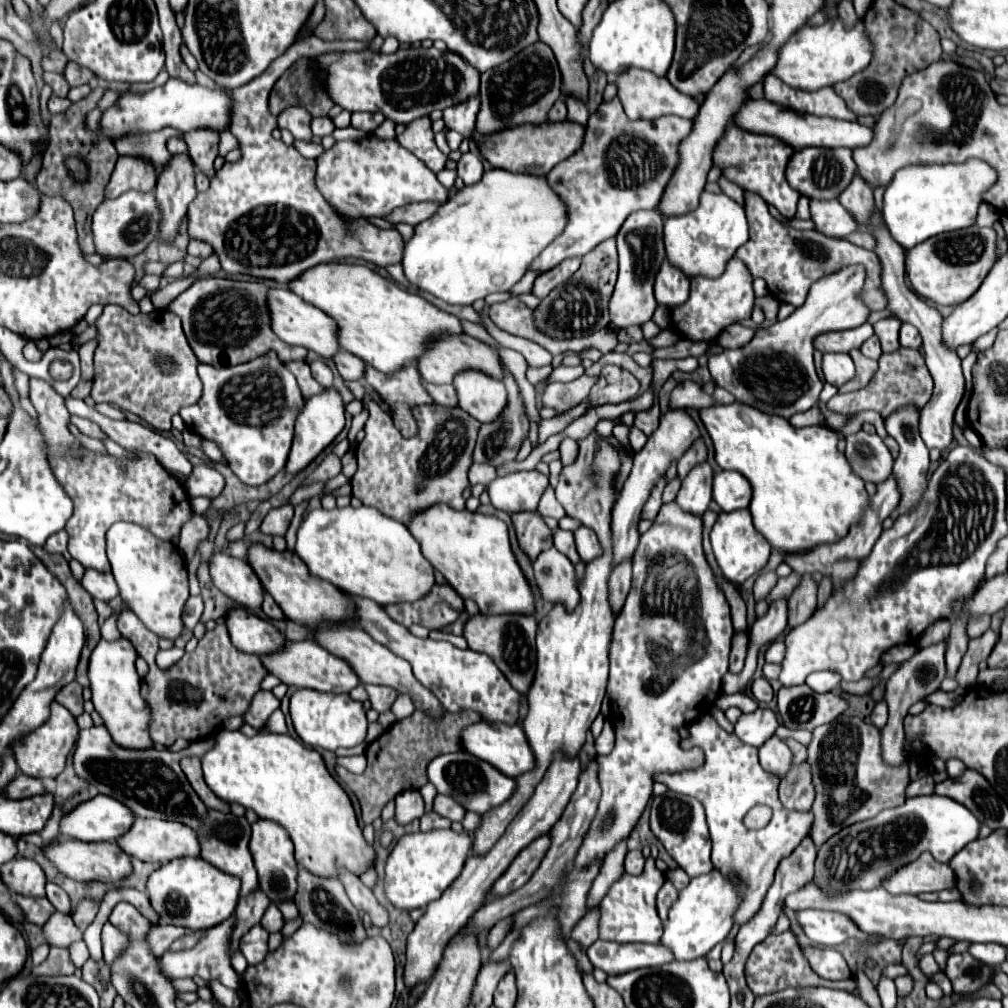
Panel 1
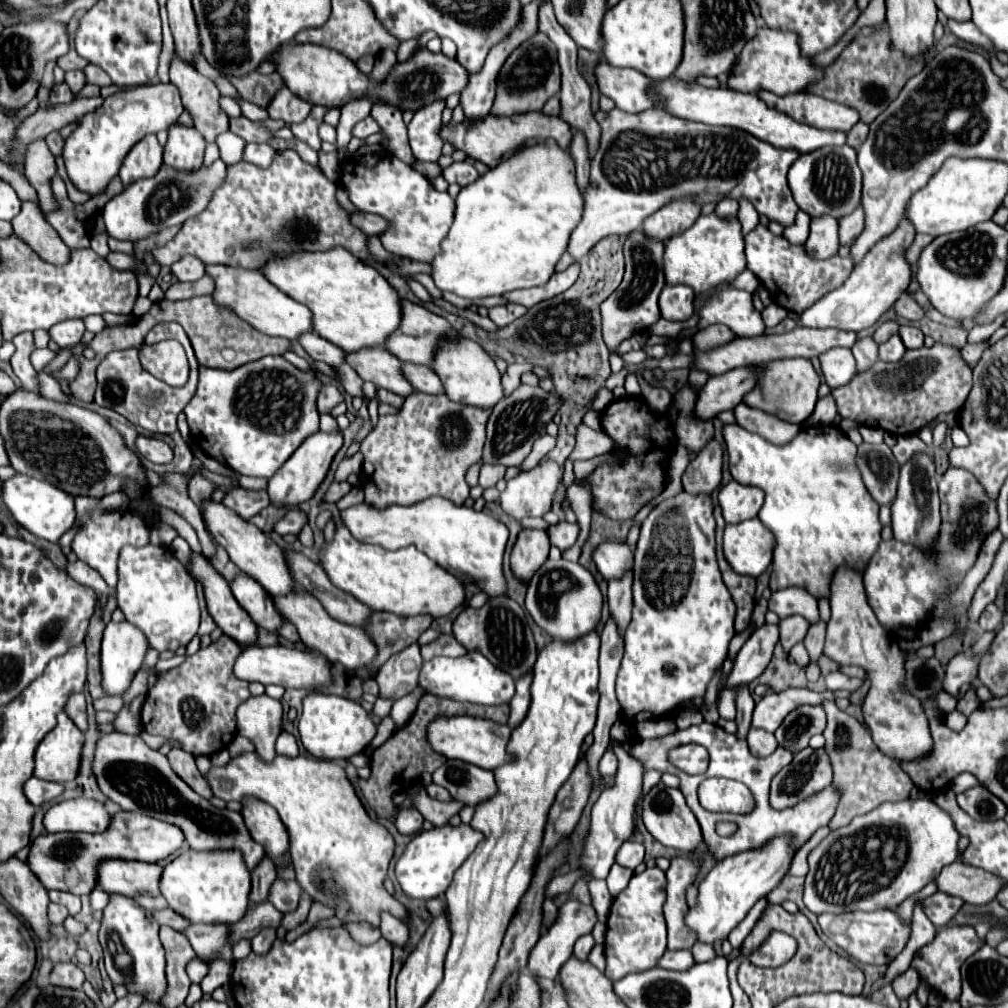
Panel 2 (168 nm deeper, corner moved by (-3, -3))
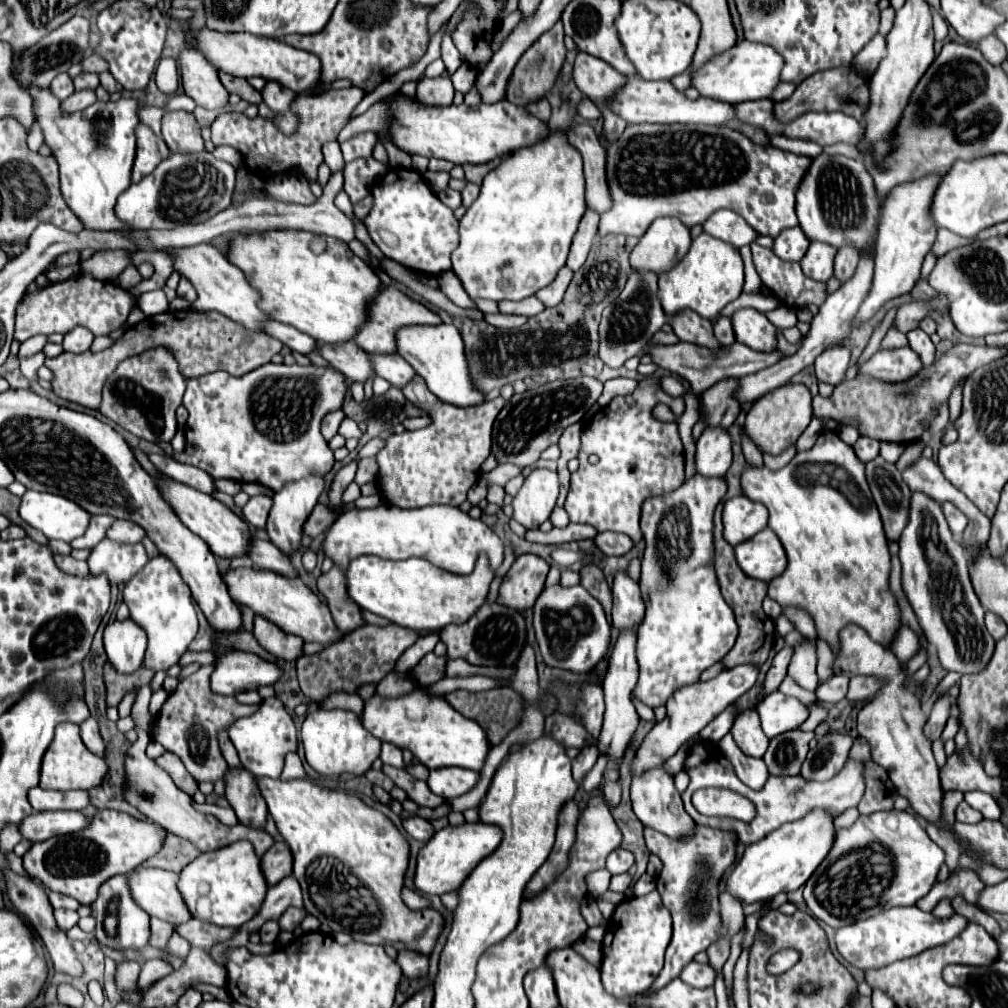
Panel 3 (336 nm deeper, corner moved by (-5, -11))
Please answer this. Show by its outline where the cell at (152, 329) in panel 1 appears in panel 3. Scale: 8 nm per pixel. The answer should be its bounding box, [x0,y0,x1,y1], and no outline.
[99,347,187,443]

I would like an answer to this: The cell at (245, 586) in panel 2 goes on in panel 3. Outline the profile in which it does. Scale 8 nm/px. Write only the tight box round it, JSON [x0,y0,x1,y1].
[253,617,303,661]

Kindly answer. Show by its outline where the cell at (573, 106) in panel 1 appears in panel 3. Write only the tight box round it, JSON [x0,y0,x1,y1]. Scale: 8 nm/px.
[567,209,599,271]

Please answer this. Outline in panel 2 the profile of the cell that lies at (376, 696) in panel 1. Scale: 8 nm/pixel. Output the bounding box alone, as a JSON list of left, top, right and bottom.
[375,643,421,701]

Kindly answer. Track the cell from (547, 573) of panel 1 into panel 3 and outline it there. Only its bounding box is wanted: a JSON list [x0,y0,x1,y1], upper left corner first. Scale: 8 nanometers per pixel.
[533,585,611,675]

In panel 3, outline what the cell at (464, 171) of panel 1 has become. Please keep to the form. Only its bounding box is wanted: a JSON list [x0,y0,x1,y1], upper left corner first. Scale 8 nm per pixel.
[461,183,479,209]

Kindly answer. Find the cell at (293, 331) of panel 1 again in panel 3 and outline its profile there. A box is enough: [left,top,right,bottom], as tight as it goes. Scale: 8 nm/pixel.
[163,243,271,331]

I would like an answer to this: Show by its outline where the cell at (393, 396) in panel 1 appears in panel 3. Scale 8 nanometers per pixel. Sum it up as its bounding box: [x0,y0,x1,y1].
[317,341,373,383]

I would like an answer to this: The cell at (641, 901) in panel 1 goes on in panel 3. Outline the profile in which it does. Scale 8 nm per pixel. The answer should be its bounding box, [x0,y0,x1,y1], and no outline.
[601,891,671,999]

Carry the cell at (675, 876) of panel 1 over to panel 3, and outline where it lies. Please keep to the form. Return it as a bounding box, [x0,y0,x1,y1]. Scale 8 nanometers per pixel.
[707,941,729,969]

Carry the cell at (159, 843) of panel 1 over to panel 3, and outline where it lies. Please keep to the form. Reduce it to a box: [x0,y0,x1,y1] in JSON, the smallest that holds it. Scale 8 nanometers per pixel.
[23,811,165,905]

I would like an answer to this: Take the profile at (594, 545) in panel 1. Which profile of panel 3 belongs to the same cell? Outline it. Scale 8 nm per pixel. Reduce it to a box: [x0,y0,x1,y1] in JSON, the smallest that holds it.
[611,573,643,629]

